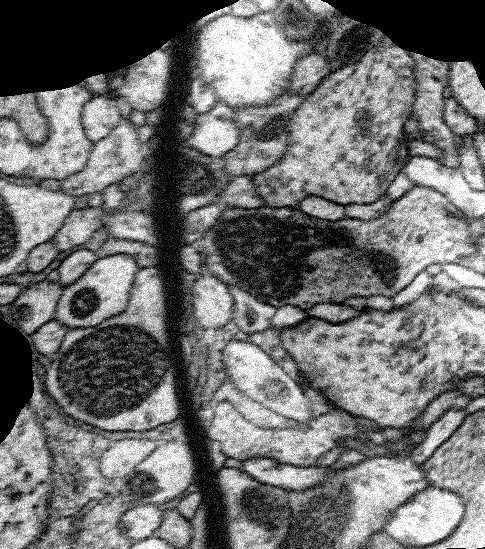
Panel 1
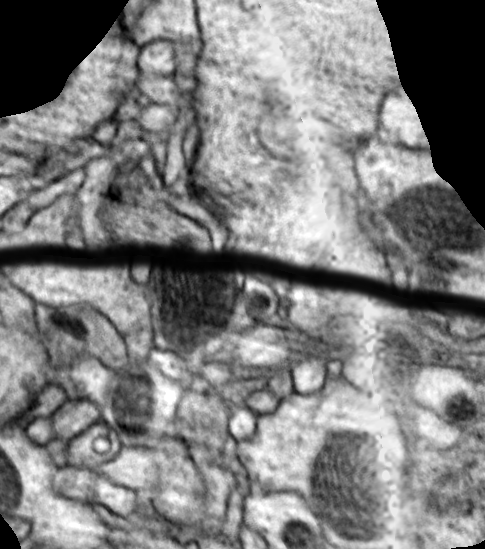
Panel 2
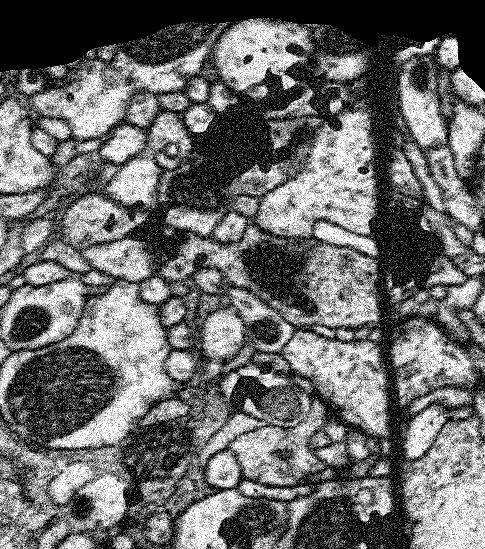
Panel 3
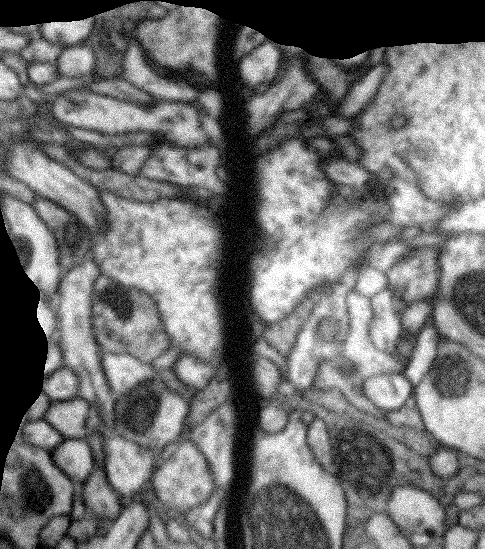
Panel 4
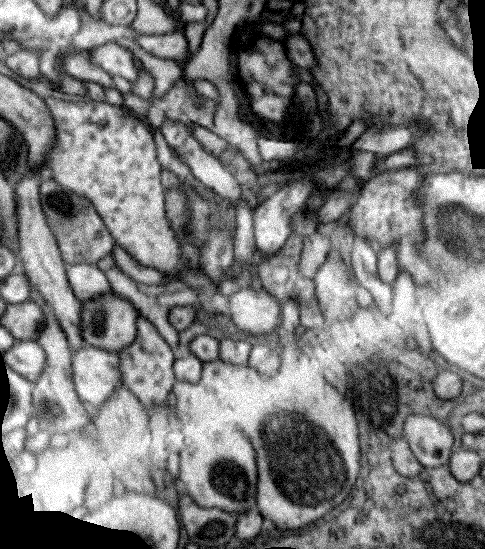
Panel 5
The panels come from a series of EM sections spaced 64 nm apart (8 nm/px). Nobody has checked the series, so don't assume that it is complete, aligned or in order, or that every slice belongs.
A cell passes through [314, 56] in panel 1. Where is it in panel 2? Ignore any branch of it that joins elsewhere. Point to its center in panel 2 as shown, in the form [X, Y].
[13, 305]

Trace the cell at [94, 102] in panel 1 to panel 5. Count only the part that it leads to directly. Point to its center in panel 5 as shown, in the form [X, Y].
[25, 461]

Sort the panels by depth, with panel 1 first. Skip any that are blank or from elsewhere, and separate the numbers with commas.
1, 2, 3, 4, 5

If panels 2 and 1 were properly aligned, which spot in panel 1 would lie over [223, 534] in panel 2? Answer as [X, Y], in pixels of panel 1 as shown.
[102, 232]

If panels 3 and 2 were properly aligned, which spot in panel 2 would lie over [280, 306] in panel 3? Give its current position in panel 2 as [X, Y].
[228, 295]

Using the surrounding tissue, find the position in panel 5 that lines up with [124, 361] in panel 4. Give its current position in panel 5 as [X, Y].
[76, 264]

